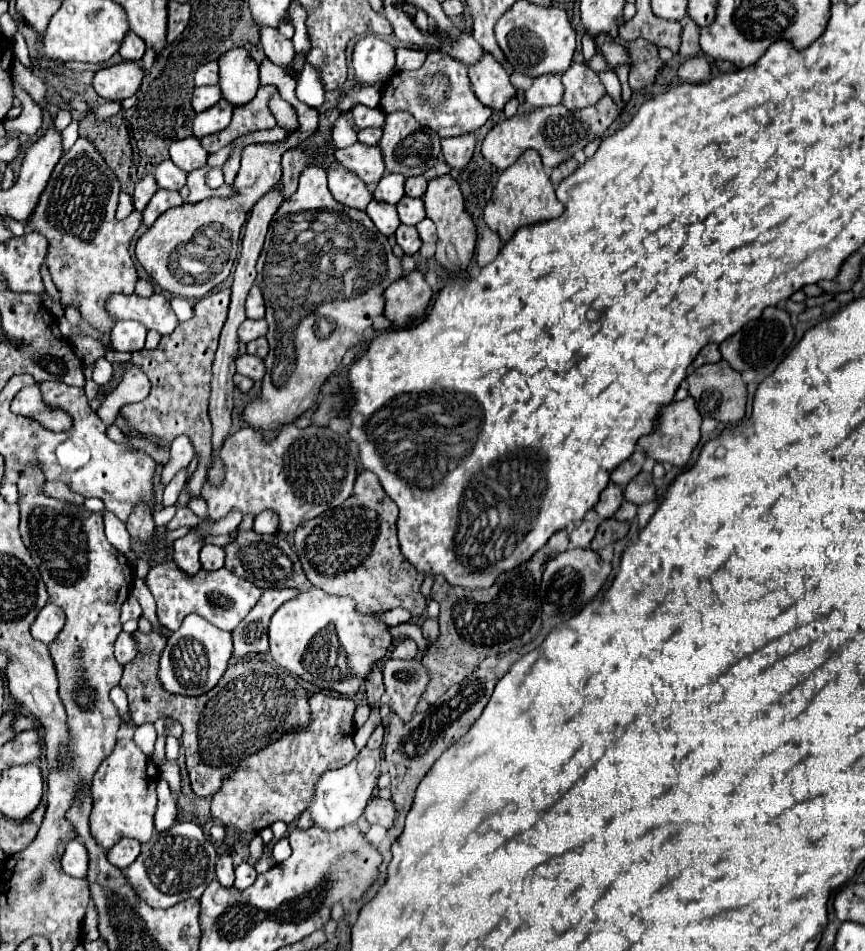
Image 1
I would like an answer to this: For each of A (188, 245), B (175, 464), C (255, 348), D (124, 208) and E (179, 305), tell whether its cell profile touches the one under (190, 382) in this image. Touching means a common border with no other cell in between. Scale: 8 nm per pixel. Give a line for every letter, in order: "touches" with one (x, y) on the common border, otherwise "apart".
A: touches (208, 293)
B: touches (189, 440)
C: apart
D: apart
E: touches (192, 314)

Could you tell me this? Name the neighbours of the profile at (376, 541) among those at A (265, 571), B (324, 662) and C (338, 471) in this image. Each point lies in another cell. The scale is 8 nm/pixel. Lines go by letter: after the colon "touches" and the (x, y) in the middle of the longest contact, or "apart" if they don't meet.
A: touches (301, 564)
B: touches (342, 596)
C: touches (329, 509)

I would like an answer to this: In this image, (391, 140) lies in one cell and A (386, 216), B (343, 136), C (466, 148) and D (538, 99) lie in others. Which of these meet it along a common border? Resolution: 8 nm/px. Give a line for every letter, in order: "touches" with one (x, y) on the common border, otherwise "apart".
A: apart
B: apart
C: touches (440, 147)
D: apart

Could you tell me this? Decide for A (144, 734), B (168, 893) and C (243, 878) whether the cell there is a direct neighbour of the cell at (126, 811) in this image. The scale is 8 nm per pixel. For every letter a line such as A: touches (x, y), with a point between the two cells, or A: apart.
A: touches (137, 745)
B: touches (149, 838)
C: apart

